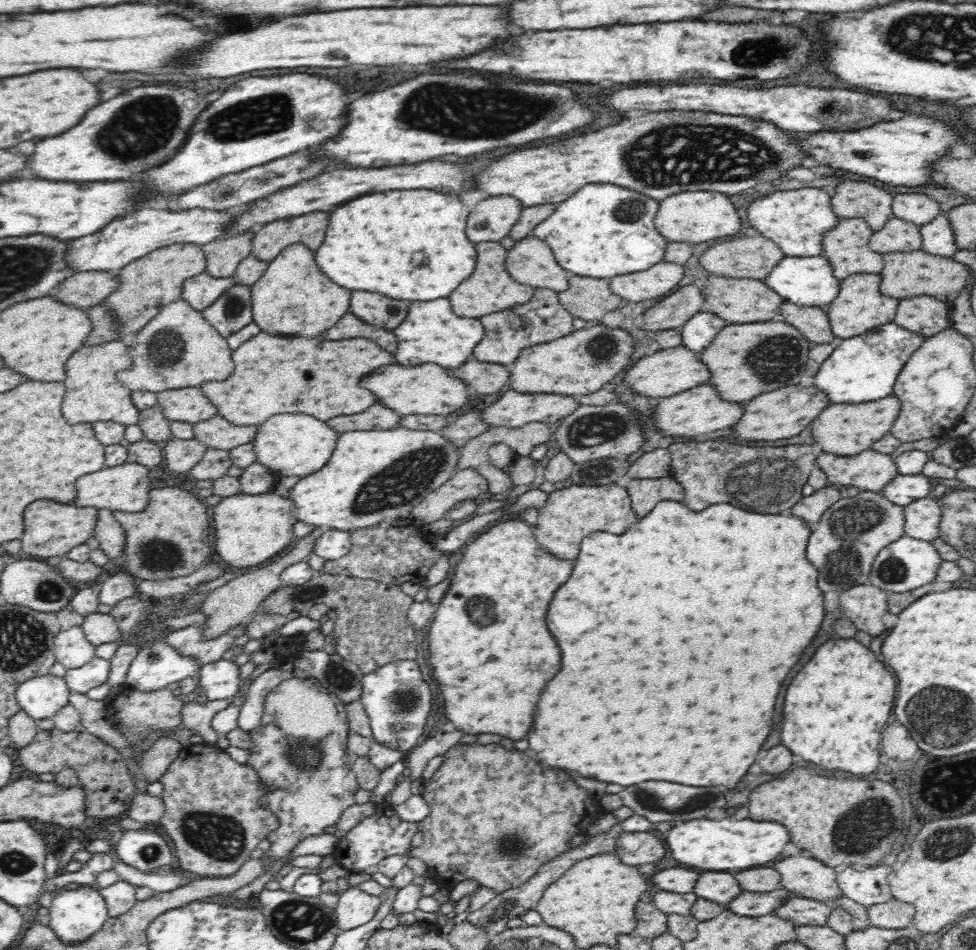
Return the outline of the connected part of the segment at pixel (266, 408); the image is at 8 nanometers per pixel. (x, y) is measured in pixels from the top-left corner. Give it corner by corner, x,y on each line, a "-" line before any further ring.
260,332
248,344
242,344
234,354
232,360
236,364
234,374
224,382
208,382
202,384
204,394
210,398
212,404
218,408
218,414
228,420
228,423
248,426
248,424
262,424
274,414
286,412
304,412
316,416
318,420
330,420
342,414
358,414
376,404
374,396
368,390
360,388
360,380
370,374
378,366
396,364
394,354
382,350
372,340
320,340
320,338
282,338
270,336

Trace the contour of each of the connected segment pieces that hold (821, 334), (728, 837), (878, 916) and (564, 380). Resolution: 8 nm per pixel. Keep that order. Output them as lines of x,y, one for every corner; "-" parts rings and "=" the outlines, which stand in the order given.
788,301
781,306
781,313
788,324
794,326
809,340
811,344
837,345
839,339
832,332
831,324
822,307
801,307
=
734,818
688,820
680,826
674,826
666,836
666,846
670,848
674,860
702,870
714,870
714,872
746,870
752,866
762,866
766,862
778,860
788,842
790,842
788,830
782,824
734,820
=
894,898
888,902
867,907
871,926
882,928
906,929
912,925
914,914
914,906
=
595,322
583,329
550,342
528,347
519,352
509,376
509,388
533,394
584,396
600,390
616,374
622,374
637,348
634,337
625,328
610,328

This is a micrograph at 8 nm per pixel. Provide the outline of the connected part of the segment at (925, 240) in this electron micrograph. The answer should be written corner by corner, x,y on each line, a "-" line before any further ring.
946,213
936,216
929,224
924,224
920,227
920,232
921,249
924,252
940,256
952,256
959,250
952,224
950,224

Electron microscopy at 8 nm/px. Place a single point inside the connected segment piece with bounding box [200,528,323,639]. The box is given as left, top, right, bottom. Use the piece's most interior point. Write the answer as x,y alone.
232,604

